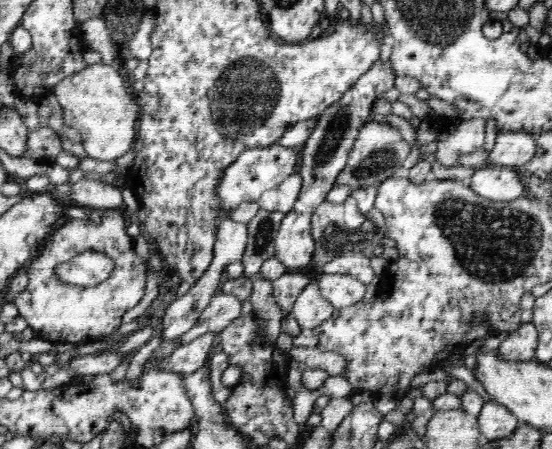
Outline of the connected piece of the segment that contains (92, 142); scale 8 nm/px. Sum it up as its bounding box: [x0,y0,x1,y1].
[53,61,140,162]

